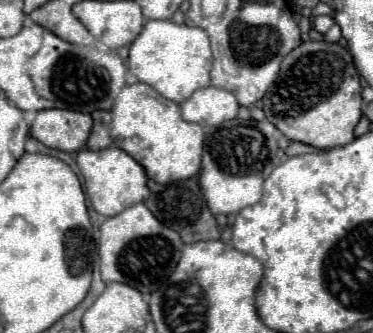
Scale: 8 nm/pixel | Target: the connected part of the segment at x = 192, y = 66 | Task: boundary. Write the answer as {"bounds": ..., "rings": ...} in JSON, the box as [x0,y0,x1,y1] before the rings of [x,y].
{"bounds":[128,20,214,102],"rings":[[[148,20],[140,36],[130,44],[128,70],[140,82],[152,86],[158,94],[172,102],[184,102],[194,90],[212,86],[214,42],[208,40],[202,28],[174,24],[172,20]]]}

